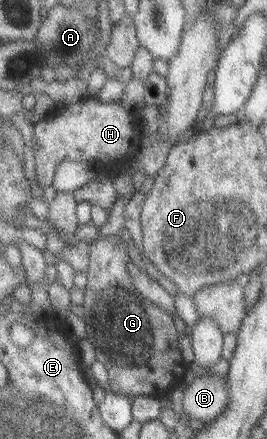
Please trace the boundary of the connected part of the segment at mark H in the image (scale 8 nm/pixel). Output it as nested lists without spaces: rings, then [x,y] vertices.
[[[87,90],[87,94],[84,94],[83,99],[74,102],[73,104],[65,104],[65,106],[59,106],[59,104],[53,103],[53,108],[45,114],[45,117],[41,120],[34,123],[33,127],[33,136],[32,136],[32,148],[33,152],[33,160],[34,160],[34,169],[35,169],[35,179],[36,182],[41,188],[47,188],[47,186],[52,186],[52,176],[58,162],[63,162],[63,160],[69,160],[69,162],[90,162],[91,166],[93,166],[93,170],[99,174],[99,178],[97,180],[91,180],[91,182],[109,182],[112,184],[114,178],[119,178],[119,176],[125,176],[125,180],[127,180],[127,184],[129,184],[129,190],[125,192],[125,194],[119,194],[117,190],[115,190],[115,194],[117,194],[117,198],[120,196],[126,195],[132,191],[130,186],[132,185],[131,179],[128,177],[128,174],[125,174],[124,169],[130,165],[130,161],[133,160],[134,156],[137,154],[137,150],[139,150],[139,142],[141,142],[141,132],[139,126],[139,111],[135,110],[136,112],[129,112],[125,110],[118,102],[111,101],[111,102],[103,102],[101,100],[97,100],[96,97],[93,97],[92,92]]]

